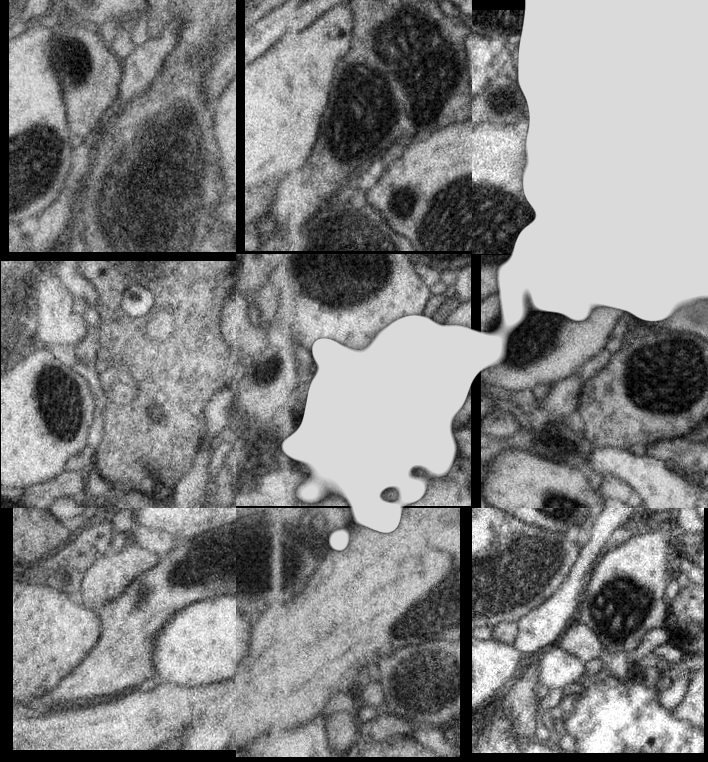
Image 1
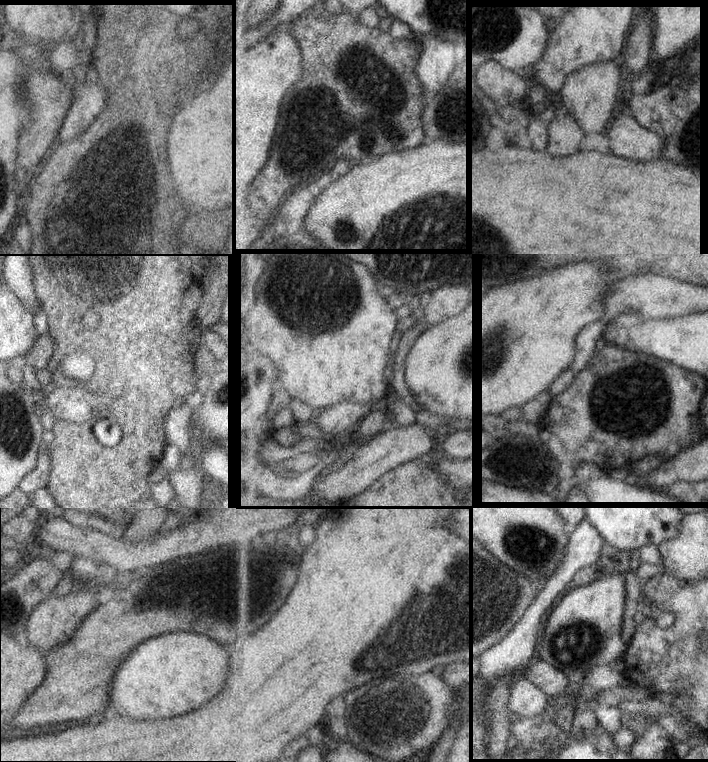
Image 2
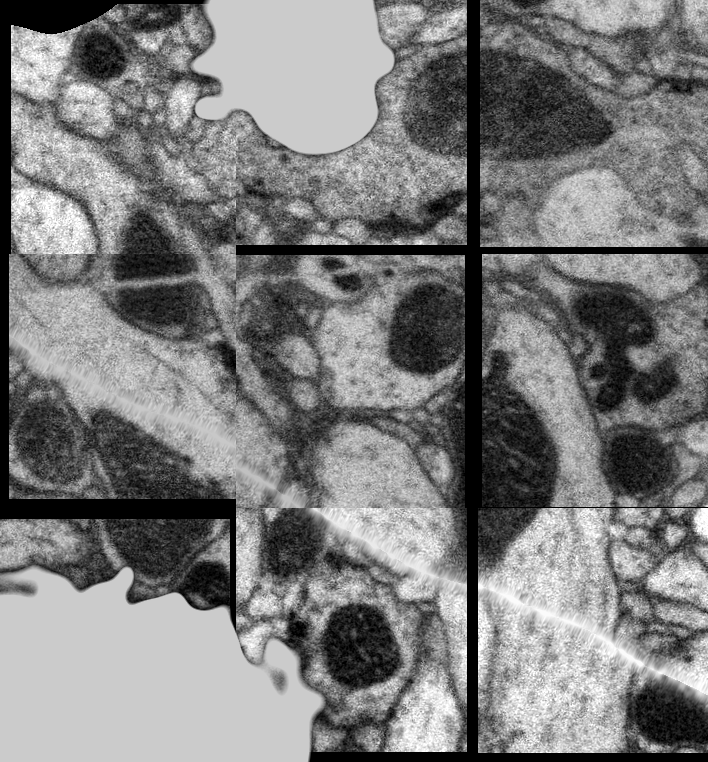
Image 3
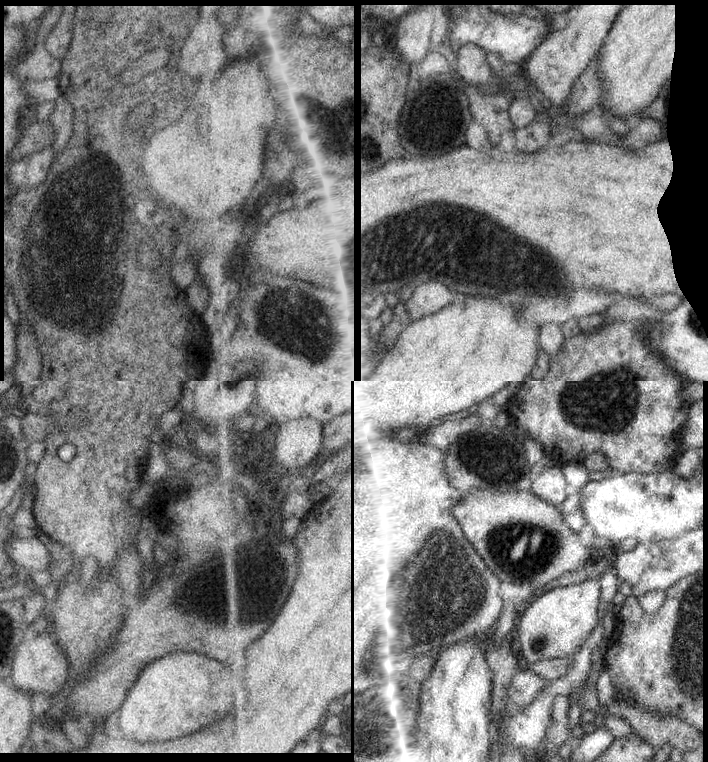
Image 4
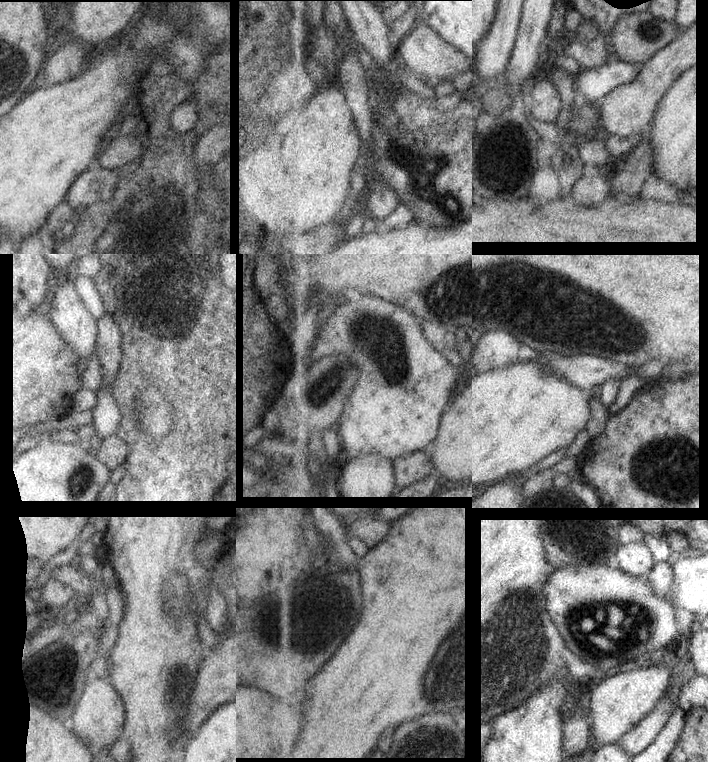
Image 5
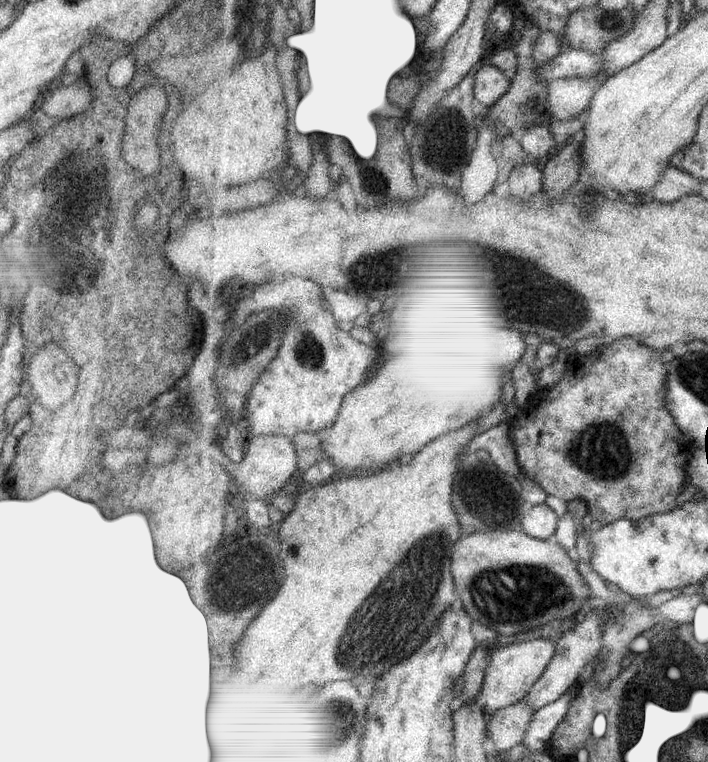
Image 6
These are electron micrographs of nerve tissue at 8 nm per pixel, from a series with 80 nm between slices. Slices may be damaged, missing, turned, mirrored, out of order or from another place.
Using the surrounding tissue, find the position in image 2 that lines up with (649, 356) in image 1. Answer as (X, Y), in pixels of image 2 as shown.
(611, 378)

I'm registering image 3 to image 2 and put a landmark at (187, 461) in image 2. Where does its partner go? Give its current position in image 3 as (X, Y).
(255, 218)

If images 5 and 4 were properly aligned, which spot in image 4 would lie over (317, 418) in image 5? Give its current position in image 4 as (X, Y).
(237, 390)

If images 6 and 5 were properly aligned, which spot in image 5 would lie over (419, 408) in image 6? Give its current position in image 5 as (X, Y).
(495, 438)

